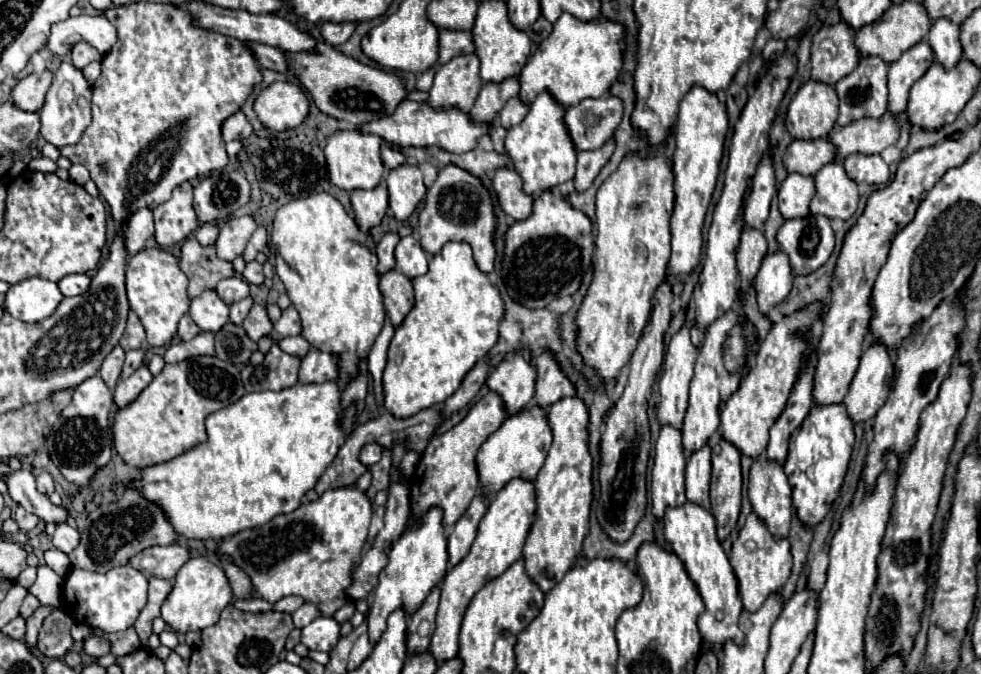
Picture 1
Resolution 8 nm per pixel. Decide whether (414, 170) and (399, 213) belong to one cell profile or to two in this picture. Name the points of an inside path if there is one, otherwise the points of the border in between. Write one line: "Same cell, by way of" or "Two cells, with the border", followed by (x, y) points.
Same cell, by way of (406, 191)

